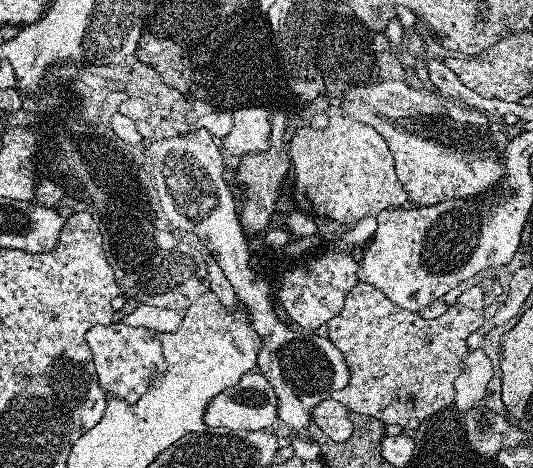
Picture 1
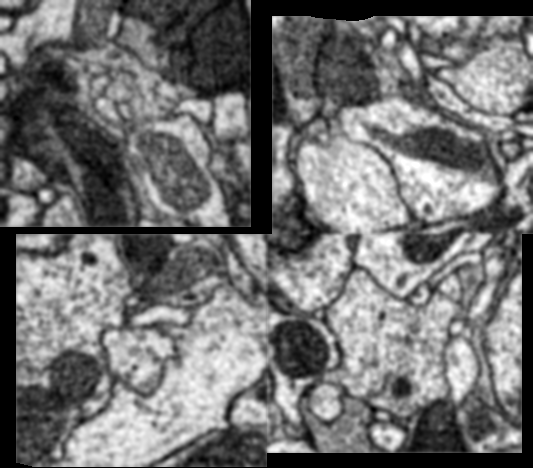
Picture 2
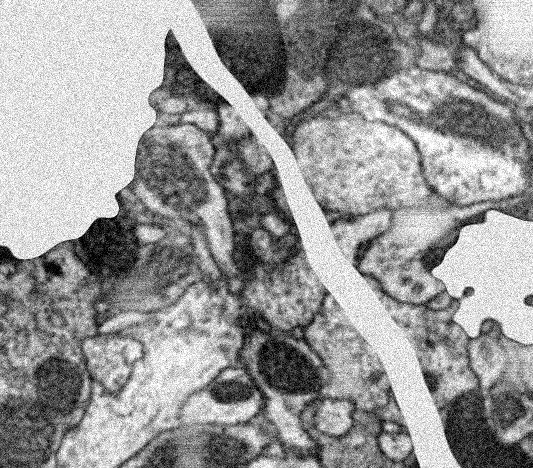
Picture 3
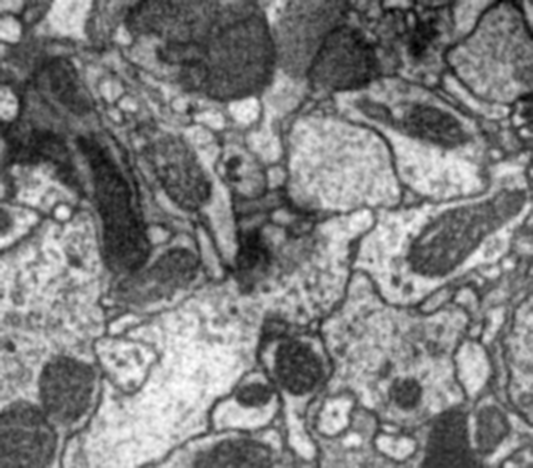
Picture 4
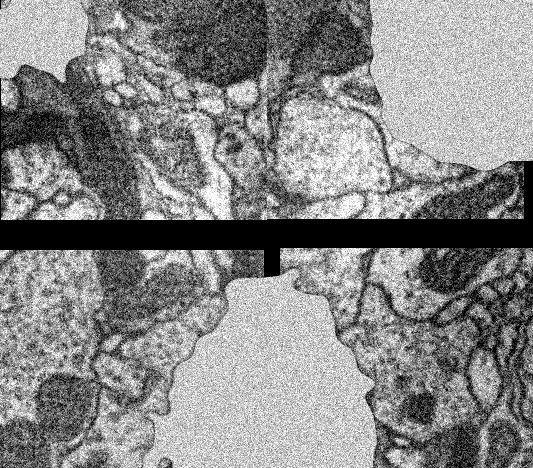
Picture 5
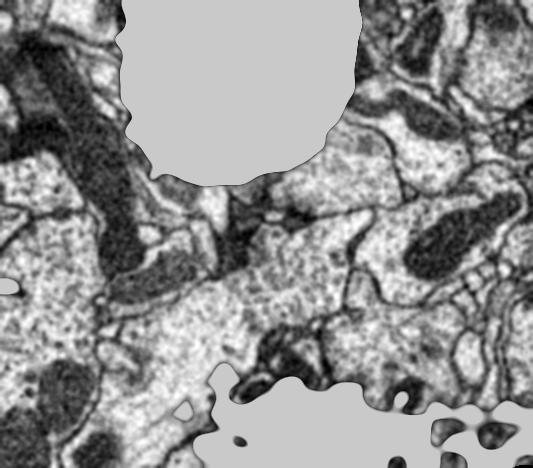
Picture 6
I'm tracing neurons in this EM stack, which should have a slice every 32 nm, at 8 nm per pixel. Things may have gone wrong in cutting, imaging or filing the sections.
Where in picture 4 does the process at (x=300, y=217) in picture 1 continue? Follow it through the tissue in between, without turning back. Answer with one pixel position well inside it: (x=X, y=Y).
(x=286, y=216)

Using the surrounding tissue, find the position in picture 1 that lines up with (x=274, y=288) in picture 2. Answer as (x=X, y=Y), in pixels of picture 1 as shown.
(x=277, y=307)

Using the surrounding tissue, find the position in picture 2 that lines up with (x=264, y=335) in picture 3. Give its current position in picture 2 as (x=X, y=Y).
(x=281, y=318)

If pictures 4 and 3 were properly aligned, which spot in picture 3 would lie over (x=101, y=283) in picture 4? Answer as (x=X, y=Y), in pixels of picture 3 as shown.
(x=87, y=289)

